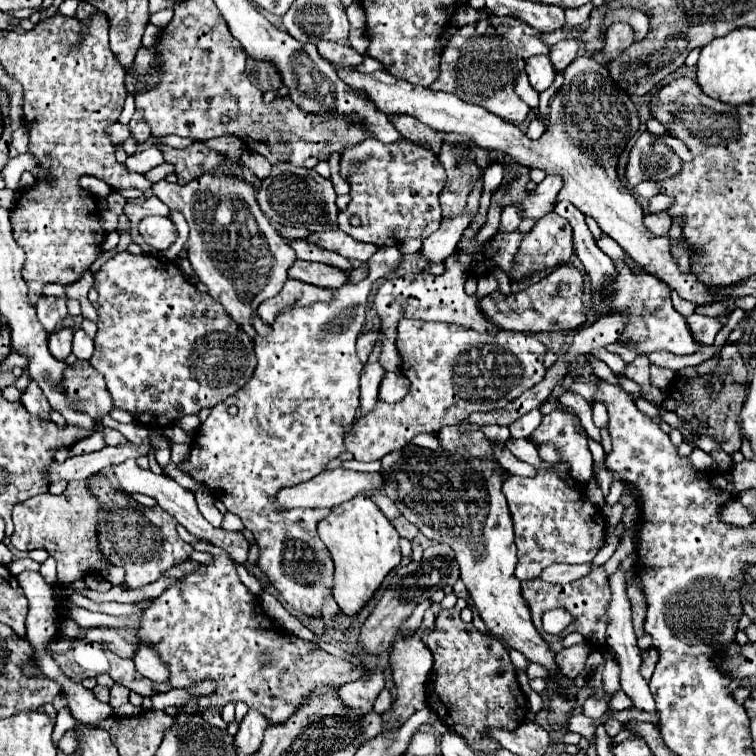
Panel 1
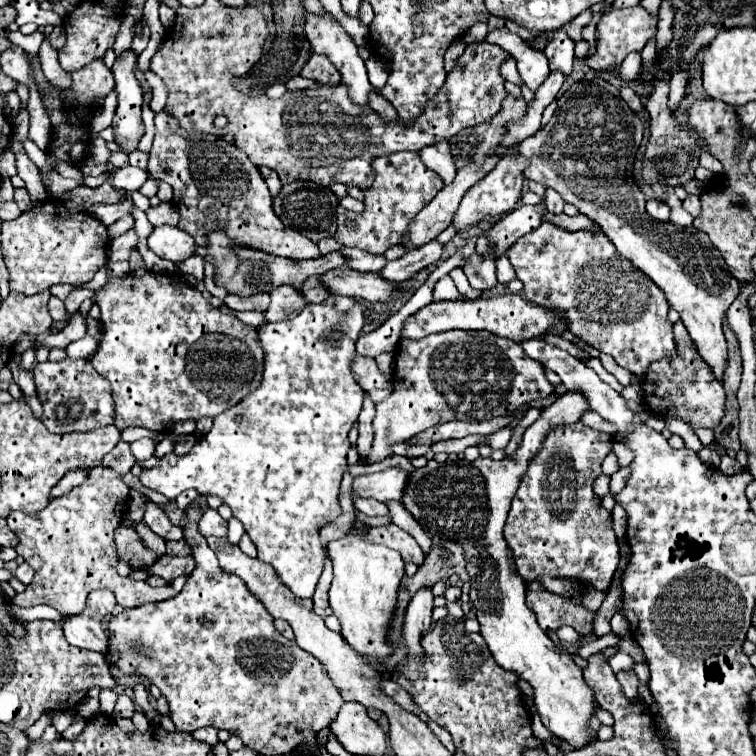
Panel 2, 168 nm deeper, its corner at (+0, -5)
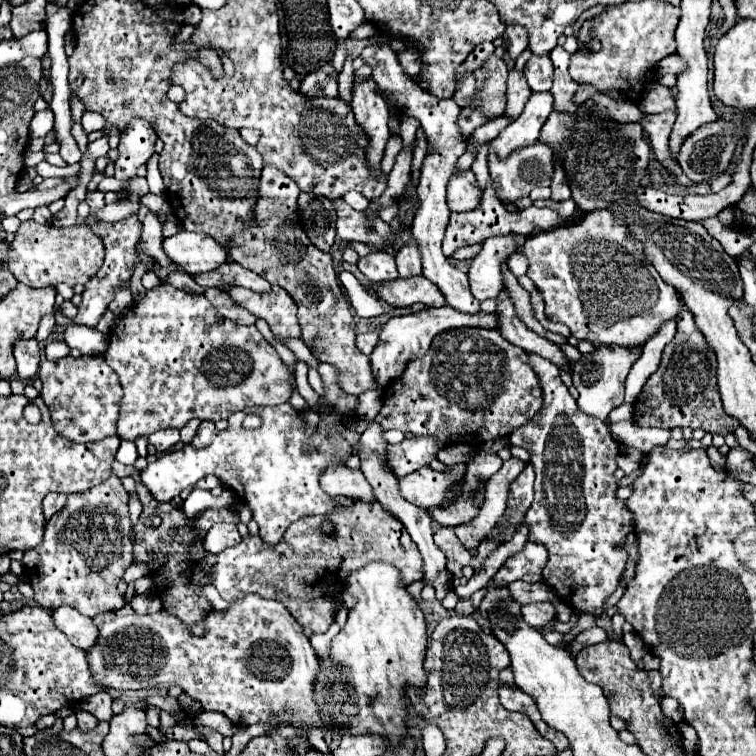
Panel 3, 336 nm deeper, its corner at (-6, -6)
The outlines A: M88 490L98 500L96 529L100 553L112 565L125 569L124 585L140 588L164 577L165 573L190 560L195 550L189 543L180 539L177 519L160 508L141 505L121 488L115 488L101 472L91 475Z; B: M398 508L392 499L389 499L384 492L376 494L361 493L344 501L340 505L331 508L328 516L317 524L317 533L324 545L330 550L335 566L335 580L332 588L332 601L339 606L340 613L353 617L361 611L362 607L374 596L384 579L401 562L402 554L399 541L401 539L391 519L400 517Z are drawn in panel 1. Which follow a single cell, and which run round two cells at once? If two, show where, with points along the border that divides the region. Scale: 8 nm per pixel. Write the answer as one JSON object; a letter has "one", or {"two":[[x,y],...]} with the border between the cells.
{"A":"one","B":{"two":[[369,493],[368,496],[389,520]]}}

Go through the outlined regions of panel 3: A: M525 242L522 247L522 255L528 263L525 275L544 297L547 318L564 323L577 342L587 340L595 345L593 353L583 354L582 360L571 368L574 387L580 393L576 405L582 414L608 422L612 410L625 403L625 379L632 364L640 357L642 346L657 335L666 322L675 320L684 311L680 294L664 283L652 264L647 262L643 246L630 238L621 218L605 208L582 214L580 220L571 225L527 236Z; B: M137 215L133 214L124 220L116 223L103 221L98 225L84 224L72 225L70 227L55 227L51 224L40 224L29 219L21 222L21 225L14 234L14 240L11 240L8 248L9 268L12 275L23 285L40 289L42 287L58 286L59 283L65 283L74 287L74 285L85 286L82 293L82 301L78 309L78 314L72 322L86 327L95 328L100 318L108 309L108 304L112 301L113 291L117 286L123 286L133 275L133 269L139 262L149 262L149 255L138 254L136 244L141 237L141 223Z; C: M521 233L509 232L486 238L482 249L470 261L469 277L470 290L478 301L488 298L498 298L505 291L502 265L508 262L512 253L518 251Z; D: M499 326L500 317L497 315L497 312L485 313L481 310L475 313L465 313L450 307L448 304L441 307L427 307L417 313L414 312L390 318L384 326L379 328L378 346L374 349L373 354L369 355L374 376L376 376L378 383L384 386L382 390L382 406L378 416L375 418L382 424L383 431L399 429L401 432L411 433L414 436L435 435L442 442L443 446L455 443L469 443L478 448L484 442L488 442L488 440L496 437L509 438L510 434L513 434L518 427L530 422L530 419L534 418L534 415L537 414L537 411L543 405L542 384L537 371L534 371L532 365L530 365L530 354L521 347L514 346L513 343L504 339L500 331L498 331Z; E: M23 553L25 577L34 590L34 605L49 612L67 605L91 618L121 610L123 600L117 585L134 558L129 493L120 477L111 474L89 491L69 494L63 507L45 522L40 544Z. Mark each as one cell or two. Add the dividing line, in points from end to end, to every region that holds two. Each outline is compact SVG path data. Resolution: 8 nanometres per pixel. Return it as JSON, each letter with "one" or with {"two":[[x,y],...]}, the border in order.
{"A":{"two":[[595,348],[600,345],[620,345],[629,349],[639,349]]},"B":{"two":[[91,226],[100,236],[104,247],[104,255],[97,273],[84,285]]},"C":"one","D":{"two":[[497,328],[461,326],[442,331],[424,354],[412,359],[401,374],[384,387]]},"E":"one"}

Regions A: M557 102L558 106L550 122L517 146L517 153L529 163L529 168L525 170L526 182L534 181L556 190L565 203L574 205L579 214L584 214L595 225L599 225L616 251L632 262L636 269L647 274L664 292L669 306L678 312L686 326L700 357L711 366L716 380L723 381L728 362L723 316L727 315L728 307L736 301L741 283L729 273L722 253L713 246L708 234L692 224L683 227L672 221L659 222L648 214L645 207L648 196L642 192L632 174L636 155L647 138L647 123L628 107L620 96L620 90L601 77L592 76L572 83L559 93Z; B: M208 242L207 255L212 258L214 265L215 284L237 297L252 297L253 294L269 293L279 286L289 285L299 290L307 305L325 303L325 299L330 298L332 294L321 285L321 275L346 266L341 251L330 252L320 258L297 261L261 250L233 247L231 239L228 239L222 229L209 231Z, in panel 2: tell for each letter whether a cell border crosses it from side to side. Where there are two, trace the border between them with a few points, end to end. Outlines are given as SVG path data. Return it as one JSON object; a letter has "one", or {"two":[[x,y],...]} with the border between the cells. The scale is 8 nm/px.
{"A":"one","B":{"two":[[320,275],[316,273],[306,277],[298,289]]}}

